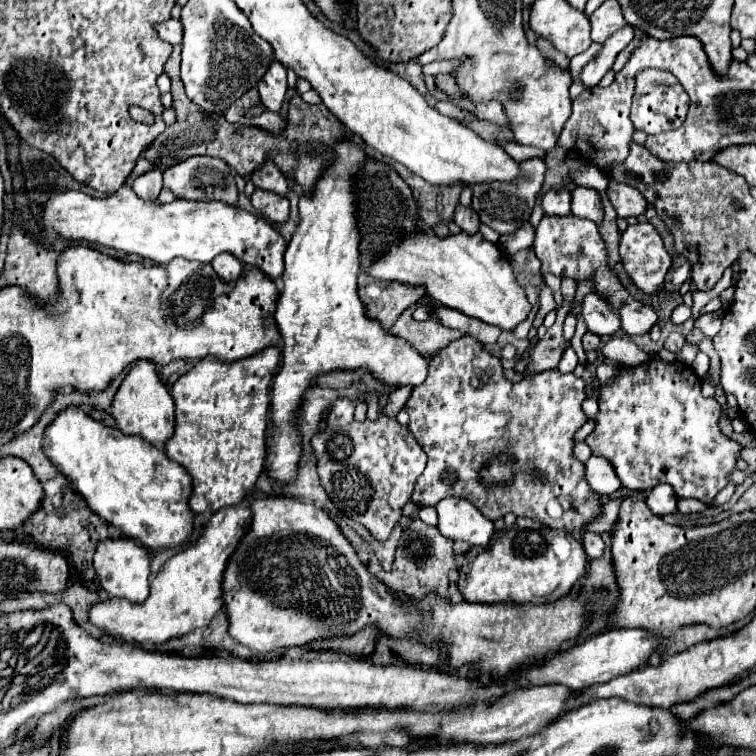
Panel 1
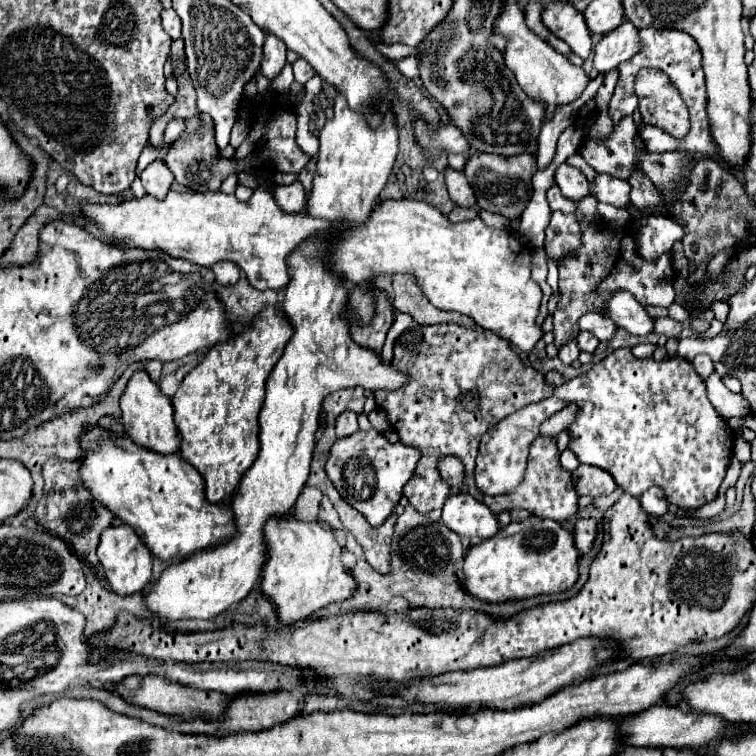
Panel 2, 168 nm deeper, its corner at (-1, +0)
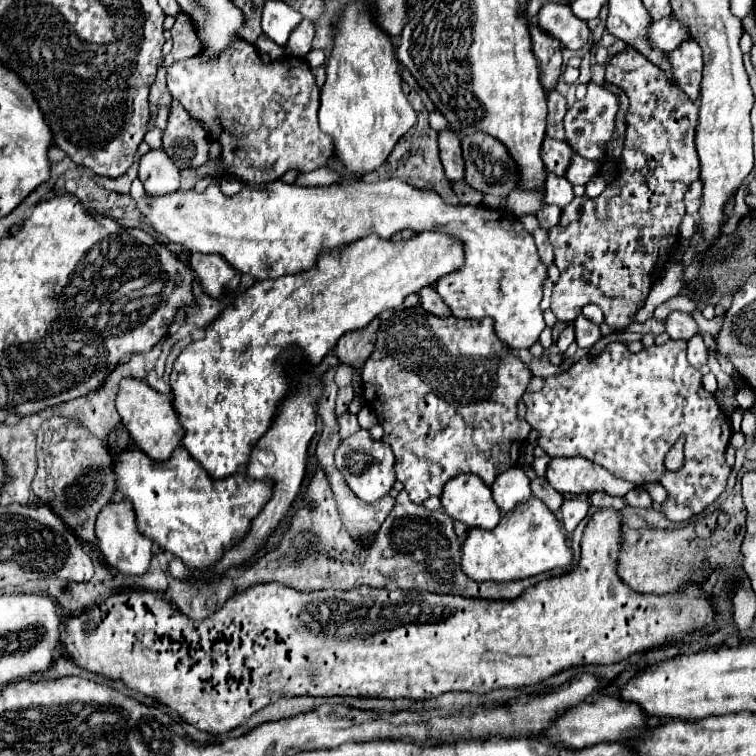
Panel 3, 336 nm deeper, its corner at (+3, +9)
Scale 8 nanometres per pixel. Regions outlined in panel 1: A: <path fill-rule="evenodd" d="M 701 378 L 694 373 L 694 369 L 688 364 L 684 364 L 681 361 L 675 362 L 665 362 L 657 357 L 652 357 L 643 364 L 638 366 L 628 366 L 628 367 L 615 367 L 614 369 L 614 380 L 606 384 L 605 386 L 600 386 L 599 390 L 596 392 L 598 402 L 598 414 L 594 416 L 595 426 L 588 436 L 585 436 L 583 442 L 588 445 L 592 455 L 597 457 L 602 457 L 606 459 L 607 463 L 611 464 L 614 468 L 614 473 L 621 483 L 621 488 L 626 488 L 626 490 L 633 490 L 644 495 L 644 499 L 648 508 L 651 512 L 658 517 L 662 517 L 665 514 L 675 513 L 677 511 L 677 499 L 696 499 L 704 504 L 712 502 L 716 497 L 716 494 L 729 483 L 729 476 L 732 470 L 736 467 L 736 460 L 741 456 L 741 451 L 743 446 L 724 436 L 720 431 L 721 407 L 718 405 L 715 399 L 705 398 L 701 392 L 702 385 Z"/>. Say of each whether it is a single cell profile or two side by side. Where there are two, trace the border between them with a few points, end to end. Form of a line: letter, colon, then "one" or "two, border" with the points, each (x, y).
A: two, border (643, 494), (657, 483), (667, 482), (672, 487), (677, 498)

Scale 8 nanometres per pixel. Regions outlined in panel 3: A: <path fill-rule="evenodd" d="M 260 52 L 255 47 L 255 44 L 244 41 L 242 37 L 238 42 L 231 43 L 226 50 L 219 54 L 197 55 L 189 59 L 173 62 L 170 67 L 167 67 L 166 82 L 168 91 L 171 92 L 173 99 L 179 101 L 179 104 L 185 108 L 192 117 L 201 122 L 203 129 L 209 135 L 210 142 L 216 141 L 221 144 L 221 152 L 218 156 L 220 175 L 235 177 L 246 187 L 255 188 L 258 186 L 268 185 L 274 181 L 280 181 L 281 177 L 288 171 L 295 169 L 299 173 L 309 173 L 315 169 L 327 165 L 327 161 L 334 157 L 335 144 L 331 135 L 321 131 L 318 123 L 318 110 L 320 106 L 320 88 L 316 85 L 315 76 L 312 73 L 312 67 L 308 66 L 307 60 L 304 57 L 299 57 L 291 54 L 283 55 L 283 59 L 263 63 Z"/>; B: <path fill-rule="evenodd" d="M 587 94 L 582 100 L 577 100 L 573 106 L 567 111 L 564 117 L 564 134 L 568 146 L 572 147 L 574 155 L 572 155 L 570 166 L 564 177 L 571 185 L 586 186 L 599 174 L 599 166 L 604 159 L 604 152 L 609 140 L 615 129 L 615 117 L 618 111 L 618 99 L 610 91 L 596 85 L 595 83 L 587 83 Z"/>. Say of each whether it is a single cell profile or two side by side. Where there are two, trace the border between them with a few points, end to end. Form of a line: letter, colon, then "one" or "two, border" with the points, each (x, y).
A: one
B: two, border (574, 154), (581, 154), (585, 158), (599, 163)

